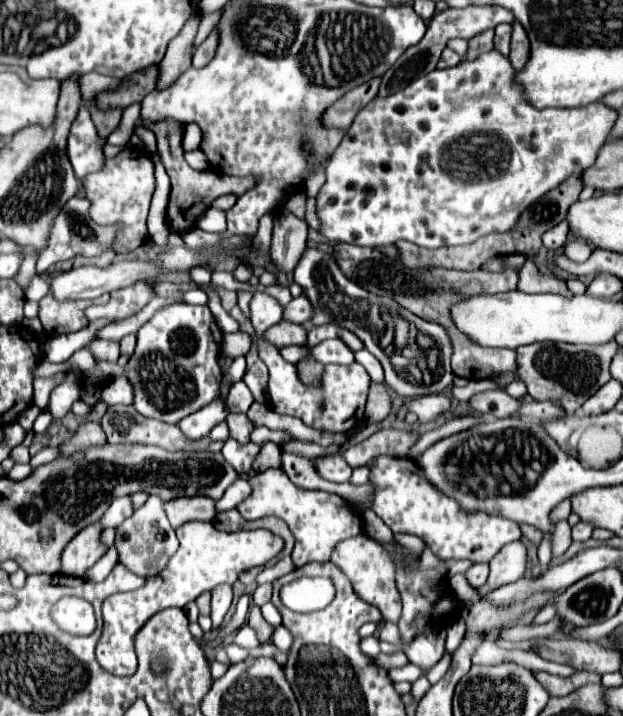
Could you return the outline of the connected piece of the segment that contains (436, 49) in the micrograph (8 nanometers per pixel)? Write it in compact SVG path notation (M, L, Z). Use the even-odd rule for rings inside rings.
M467 6L467 8L447 8L439 14L435 14L427 26L425 36L421 38L421 42L417 42L417 46L411 46L409 50L405 50L405 54L401 54L401 58L387 70L385 76L381 76L381 86L379 86L379 94L381 98L405 88L409 82L429 74L431 70L435 70L443 48L447 46L449 38L473 38L483 30L495 28L501 22L513 22L513 14L507 8L501 6Z

